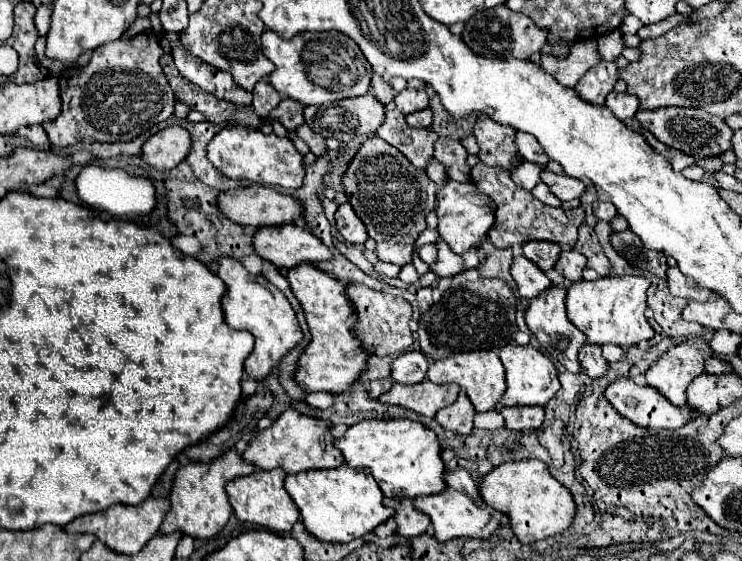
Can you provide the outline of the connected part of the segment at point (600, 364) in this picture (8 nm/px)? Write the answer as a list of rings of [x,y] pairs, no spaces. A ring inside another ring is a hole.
[[[584,344],[578,352],[578,360],[590,378],[598,378],[608,370],[608,362],[602,358],[602,350],[596,344]]]

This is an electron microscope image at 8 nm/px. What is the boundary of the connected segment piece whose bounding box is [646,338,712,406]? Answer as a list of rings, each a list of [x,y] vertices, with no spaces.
[[[704,338],[686,340],[664,352],[662,358],[648,368],[646,382],[670,402],[682,406],[686,402],[688,384],[704,372],[704,358],[710,354],[710,344]]]

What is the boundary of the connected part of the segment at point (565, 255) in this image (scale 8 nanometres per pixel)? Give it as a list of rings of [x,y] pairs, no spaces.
[[[568,250],[560,254],[560,260],[556,262],[556,270],[570,282],[578,282],[582,278],[582,270],[586,266],[586,256],[578,250]]]

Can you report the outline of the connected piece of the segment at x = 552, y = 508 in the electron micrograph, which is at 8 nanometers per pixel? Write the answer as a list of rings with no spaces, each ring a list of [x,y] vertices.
[[[540,460],[504,462],[492,468],[480,480],[478,492],[488,506],[498,512],[504,512],[510,518],[510,526],[520,544],[530,544],[548,536],[562,534],[572,524],[576,512],[572,494],[558,480],[552,478],[546,464]]]

